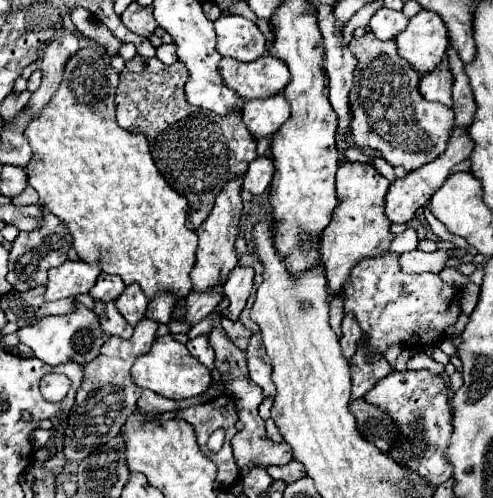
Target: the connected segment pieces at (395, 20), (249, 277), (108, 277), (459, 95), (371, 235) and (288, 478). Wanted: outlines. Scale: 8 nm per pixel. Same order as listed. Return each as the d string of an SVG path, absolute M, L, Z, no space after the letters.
M379 8L373 14L369 28L379 40L389 40L389 38L395 38L403 30L403 26L407 26L407 22L409 20L403 12L397 12L391 8Z
M237 266L231 276L227 278L223 290L225 290L225 298L229 298L229 308L225 310L225 316L231 322L237 322L241 310L245 308L247 296L251 292L253 286L253 272L249 268L241 268Z
M101 272L101 276L97 278L97 282L89 290L89 294L91 294L91 298L95 302L111 302L123 292L123 288L125 288L125 284L123 284L123 280L119 276Z
M447 50L449 54L449 64L453 72L453 112L455 112L455 128L467 128L473 122L475 114L475 102L473 102L473 92L469 86L469 78L465 74L461 58L455 54L455 50Z
M345 162L337 170L337 198L339 204L333 210L329 226L321 234L319 252L325 268L325 276L329 280L331 296L343 292L349 272L363 258L377 258L389 252L389 244L393 240L391 222L385 216L385 194L389 188L389 180L379 174L373 164L363 162Z
M291 460L285 466L269 466L267 472L269 472L269 476L273 480L283 480L283 482L293 482L293 480L299 480L299 478L307 476L305 466L301 462L297 462L297 460Z

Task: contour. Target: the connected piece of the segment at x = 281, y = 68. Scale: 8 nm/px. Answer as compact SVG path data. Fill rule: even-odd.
M261 56L253 62L245 62L245 70L235 70L237 64L231 62L219 70L223 82L235 90L241 98L267 98L283 90L289 82L289 70L283 62L273 56Z

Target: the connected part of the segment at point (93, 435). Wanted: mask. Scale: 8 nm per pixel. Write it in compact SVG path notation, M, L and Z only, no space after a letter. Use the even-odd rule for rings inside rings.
M141 318L131 338L125 340L119 336L107 336L99 356L85 366L85 378L81 388L77 390L75 406L71 408L71 414L65 426L63 454L69 460L83 460L93 446L109 442L113 436L119 434L125 420L135 412L137 400L143 390L131 380L131 366L139 354L151 348L157 328L159 324L155 320Z

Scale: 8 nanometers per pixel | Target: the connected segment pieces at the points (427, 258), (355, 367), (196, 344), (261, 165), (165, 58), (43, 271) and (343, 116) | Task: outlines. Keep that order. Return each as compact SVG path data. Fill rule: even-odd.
M411 250L399 256L399 266L403 272L415 274L415 272L441 272L445 268L445 262L451 258L451 252L437 250L437 252L423 252L423 250Z
M359 342L357 352L351 358L351 400L363 398L387 372L391 372L387 360L375 358L375 362L367 362L363 358L363 342Z
M203 334L197 336L197 338L191 338L191 340L187 342L187 348L189 348L189 352L191 352L203 366L207 366L210 371L215 369L214 351L210 348L209 352L209 344L207 344L207 338L205 338Z
M257 156L253 162L249 162L249 168L243 178L243 188L249 190L251 194L261 194L271 184L271 178L273 178L271 158Z
M171 42L171 44L161 44L161 46L157 46L157 48L155 48L155 56L157 56L161 62L165 62L165 64L175 62L175 60L177 60L175 44Z
M45 210L43 226L33 232L19 232L19 236L13 242L13 248L9 254L9 272L7 272L9 284L17 292L25 292L39 284L47 284L47 270L63 264L67 260L69 248L71 248L71 234L67 226L55 214Z
M319 4L317 20L325 42L325 72L329 78L329 102L339 118L339 134L345 134L351 124L351 108L349 108L349 90L353 82L355 56L349 48L341 46L341 32L335 28L333 6Z

